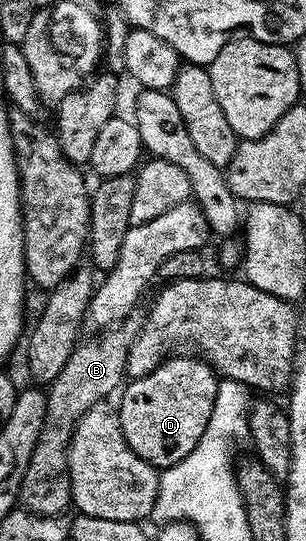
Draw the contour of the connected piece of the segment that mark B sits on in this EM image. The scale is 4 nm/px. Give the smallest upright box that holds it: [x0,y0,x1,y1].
[20,311,143,517]

